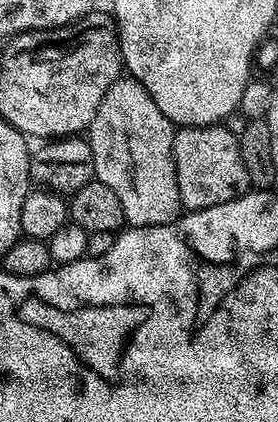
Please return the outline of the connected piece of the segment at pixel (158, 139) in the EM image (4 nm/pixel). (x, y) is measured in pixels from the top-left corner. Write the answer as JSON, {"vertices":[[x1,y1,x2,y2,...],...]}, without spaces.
{"vertices":[[120,75,111,84,109,91,105,91,105,99,101,99,97,107,97,115,93,115,85,139,93,151,94,180,105,183,105,187,110,187,117,195,124,222,132,229,168,225,178,221,184,212,173,159,176,132,176,126,164,115,161,107,149,99,149,91,145,91,145,87,141,87,141,83,130,75]]}

